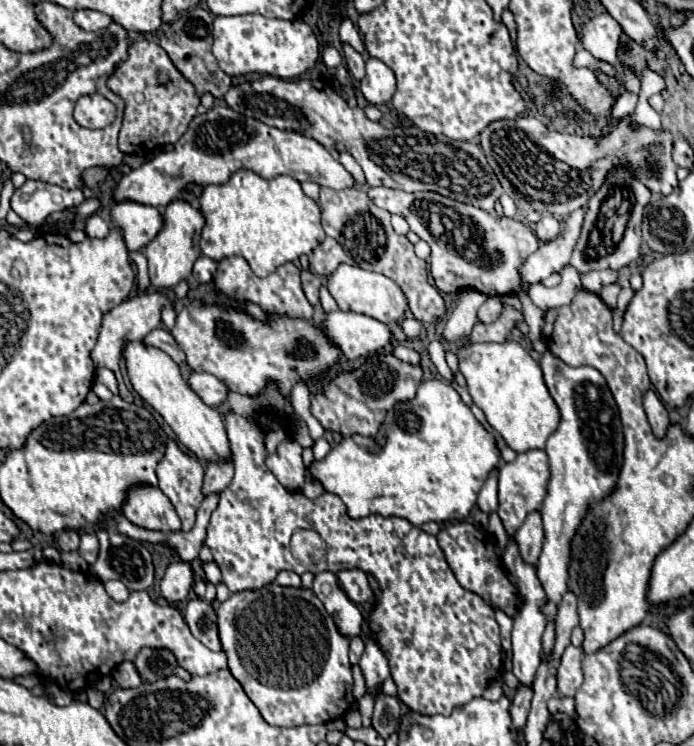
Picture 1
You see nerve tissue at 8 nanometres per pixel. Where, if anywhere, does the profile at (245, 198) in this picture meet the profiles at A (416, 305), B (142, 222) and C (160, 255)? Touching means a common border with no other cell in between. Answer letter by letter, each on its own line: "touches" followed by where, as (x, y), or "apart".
A: touches (322, 228)
B: apart
C: touches (198, 243)

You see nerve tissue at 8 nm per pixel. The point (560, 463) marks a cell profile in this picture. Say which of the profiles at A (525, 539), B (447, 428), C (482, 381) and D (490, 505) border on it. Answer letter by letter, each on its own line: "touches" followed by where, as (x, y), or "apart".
A: touches (544, 536)
B: apart
C: touches (554, 402)
D: apart

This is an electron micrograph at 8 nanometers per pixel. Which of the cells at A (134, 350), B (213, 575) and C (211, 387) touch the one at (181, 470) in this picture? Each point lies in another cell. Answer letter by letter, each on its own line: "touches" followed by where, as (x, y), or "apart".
A: touches (185, 448)
B: apart
C: apart

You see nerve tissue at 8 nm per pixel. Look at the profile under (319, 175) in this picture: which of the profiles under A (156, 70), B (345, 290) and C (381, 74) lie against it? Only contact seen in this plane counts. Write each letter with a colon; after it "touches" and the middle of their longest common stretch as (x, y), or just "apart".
A: touches (186, 129)
B: apart
C: apart

